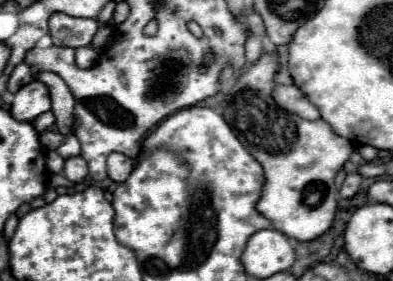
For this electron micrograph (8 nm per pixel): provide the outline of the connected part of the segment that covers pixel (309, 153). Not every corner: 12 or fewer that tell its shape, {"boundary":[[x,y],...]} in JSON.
{"boundary":[[279,54],[241,72],[223,118],[265,170],[257,210],[307,242],[337,210],[353,144],[271,102]]}

